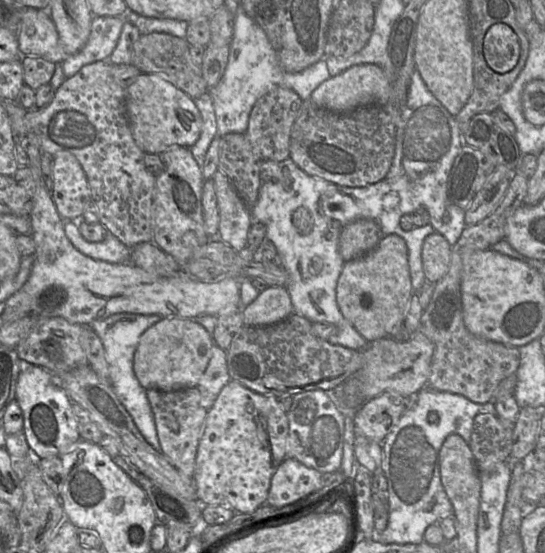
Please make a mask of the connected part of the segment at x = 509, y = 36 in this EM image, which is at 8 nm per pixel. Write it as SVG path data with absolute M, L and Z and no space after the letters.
M496 23L486 32L483 53L487 65L496 73L507 73L518 62L520 44L517 35L505 23Z

